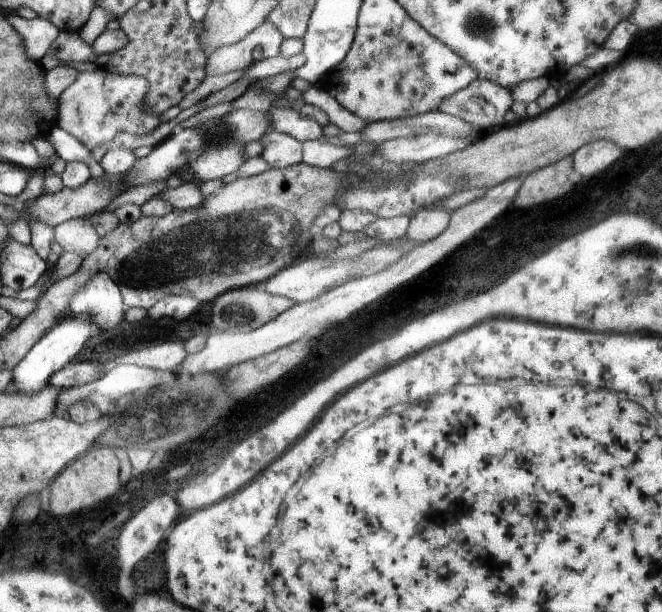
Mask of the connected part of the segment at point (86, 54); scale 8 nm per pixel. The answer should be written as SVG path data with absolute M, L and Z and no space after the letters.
M59 31L49 43L47 53L55 55L59 62L93 62L95 54L79 37L78 31Z

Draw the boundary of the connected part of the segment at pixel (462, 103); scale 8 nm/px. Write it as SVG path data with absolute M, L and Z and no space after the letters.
M475 78L465 88L440 101L437 111L487 131L503 125L503 115L510 112L513 101L506 88Z

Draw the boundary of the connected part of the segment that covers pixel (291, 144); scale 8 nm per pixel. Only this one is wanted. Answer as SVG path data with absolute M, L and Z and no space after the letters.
M267 129L261 136L261 157L271 169L285 168L302 161L302 142L276 131Z

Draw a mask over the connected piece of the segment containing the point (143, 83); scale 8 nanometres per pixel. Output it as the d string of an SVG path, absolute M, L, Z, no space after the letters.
M96 66L91 71L79 71L75 80L58 94L58 116L56 126L81 141L91 152L101 143L110 144L117 132L147 134L160 122L160 114L150 113L143 108L148 80L145 77L124 75L108 71L105 66Z

